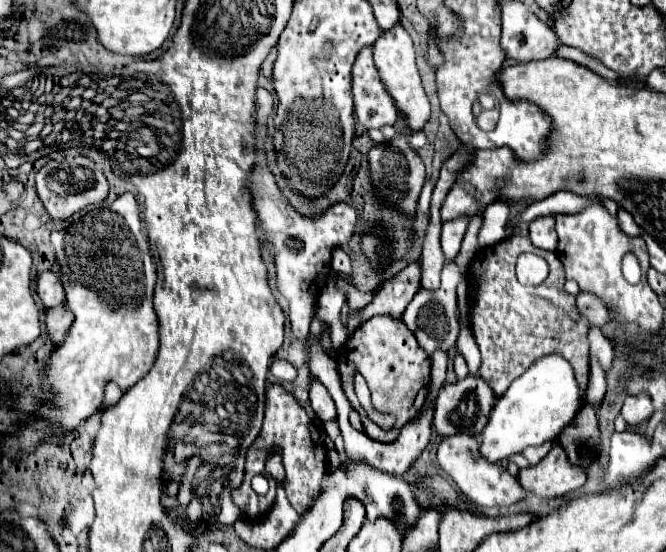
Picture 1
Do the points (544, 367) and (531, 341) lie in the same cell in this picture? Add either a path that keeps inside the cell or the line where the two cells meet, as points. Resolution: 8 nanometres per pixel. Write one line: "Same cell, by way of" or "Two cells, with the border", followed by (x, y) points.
Two cells, with the border (518, 377), (539, 356), (549, 355), (551, 352), (558, 352), (560, 355), (565, 356), (572, 365)

